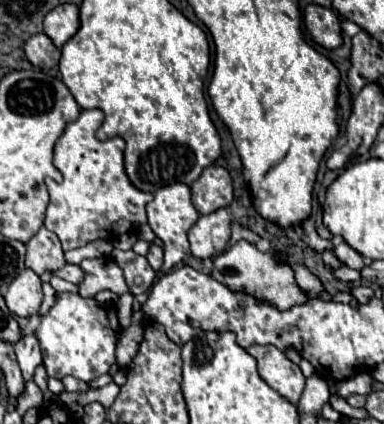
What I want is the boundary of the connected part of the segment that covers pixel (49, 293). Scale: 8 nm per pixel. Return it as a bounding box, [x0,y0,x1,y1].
[39,283,56,315]

